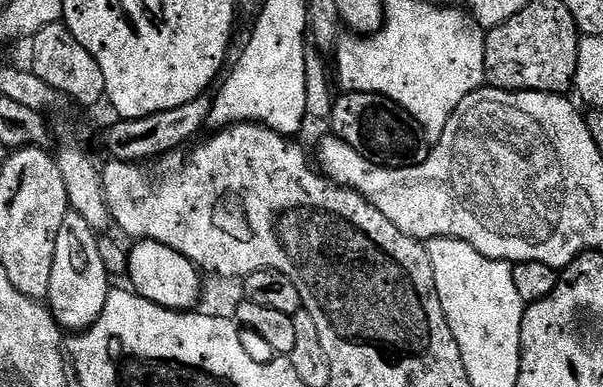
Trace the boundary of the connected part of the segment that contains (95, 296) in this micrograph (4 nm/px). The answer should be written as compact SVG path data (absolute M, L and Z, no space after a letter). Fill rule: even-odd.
M68 212L57 239L49 308L64 330L86 330L101 315L109 296L107 264L99 250L100 238L81 214Z

